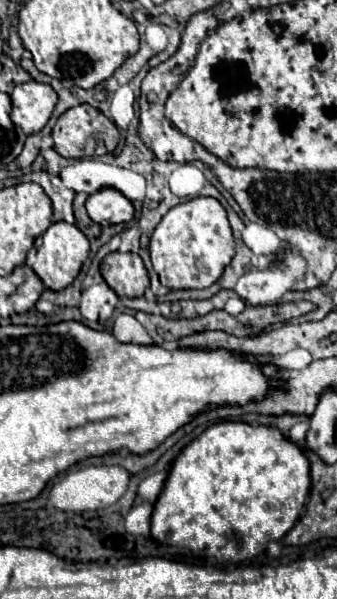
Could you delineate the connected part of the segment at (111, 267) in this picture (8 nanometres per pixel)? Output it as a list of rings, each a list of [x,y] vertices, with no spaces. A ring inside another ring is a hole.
[[[111,252],[101,262],[101,276],[117,296],[139,298],[149,286],[149,276],[139,254]]]

